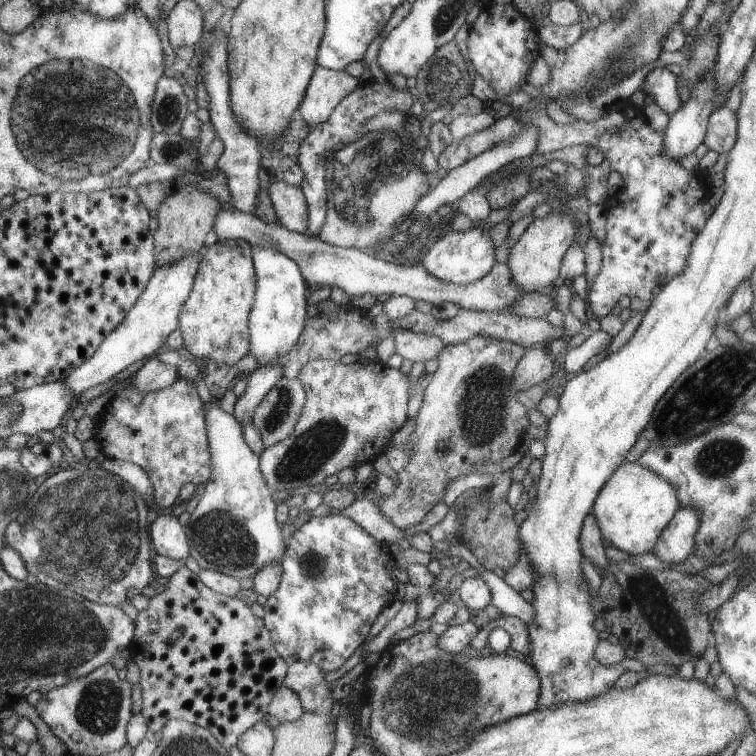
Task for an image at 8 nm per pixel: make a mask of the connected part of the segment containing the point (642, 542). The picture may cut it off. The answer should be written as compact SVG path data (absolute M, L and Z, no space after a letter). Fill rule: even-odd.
M621 463L599 489L590 511L593 512L593 518L597 522L601 538L604 538L609 544L611 554L632 558L632 556L653 551L653 546L655 546L659 534L667 526L669 519L672 518L679 507L676 490L673 490L673 486L667 480L663 480L657 474L649 472L647 468L643 468L639 464Z

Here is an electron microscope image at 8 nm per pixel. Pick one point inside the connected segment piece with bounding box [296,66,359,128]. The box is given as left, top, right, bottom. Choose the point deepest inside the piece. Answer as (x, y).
(326, 88)

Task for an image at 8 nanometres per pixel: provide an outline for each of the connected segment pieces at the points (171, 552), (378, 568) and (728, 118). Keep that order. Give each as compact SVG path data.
M170 514L158 515L149 526L149 540L155 554L184 560L190 554L185 530Z
M333 514L324 517L311 517L307 519L307 522L299 525L299 528L295 529L295 532L289 536L286 540L285 550L283 552L282 559L280 560L280 566L282 573L278 587L275 588L273 594L264 600L264 627L269 632L269 638L273 644L273 648L277 651L277 654L288 664L299 661L312 662L322 673L327 673L331 670L337 670L355 652L361 643L366 641L369 627L373 624L373 620L379 616L379 613L387 608L393 601L395 601L395 589L396 579L391 574L391 568L393 568L393 560L389 558L391 553L387 546L377 542L372 536L369 536L361 526L357 526L353 520L341 516L341 514Z
M721 106L709 115L703 144L717 154L727 152L735 144L736 132L735 112Z

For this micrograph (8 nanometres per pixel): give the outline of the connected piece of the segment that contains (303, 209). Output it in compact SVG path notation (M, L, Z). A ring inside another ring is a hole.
M274 180L269 182L266 190L278 224L303 234L307 228L307 204L300 187Z

